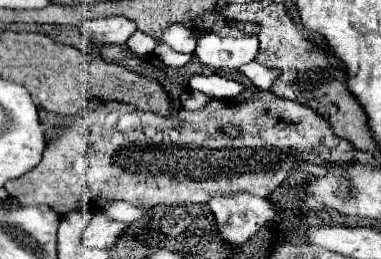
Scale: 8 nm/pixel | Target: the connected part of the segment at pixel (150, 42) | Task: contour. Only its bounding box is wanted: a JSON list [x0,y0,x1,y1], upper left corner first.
[126,33,158,55]

